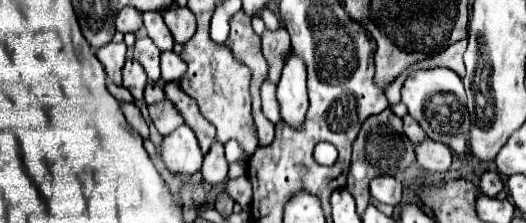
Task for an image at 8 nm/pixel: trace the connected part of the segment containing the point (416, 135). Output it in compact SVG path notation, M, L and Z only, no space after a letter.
M407 114L403 116L403 128L405 128L405 136L409 136L409 140L413 140L413 144L419 144L423 142L425 138L425 132L421 130L421 126Z

